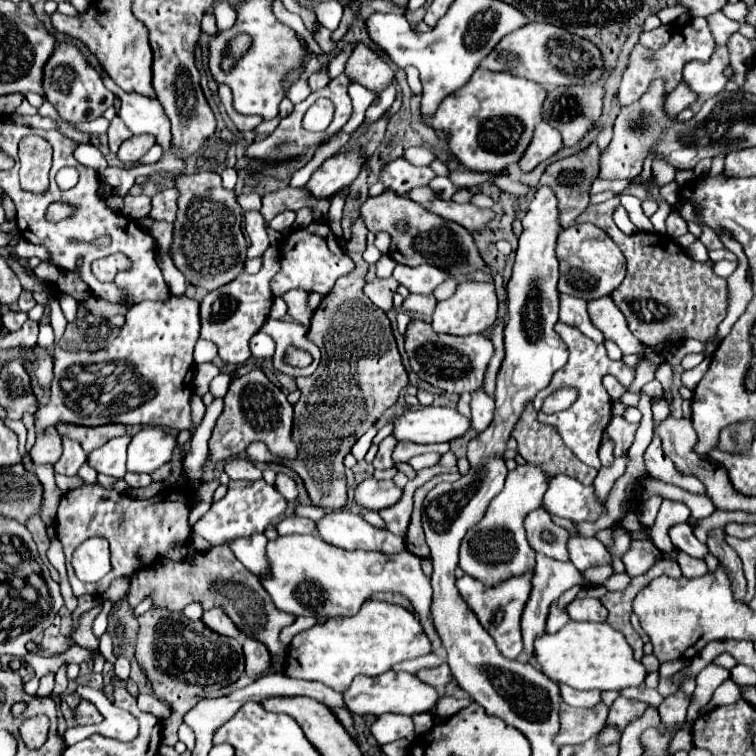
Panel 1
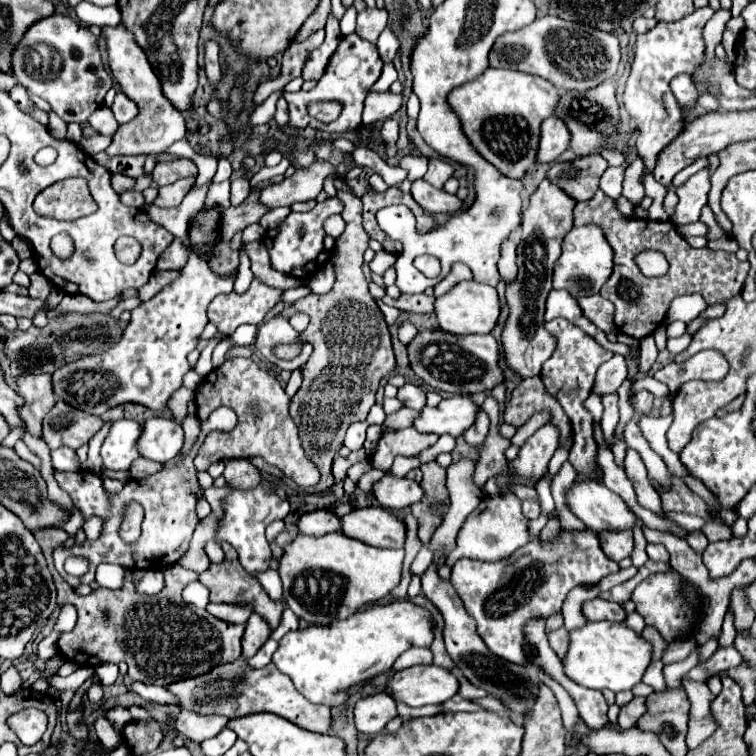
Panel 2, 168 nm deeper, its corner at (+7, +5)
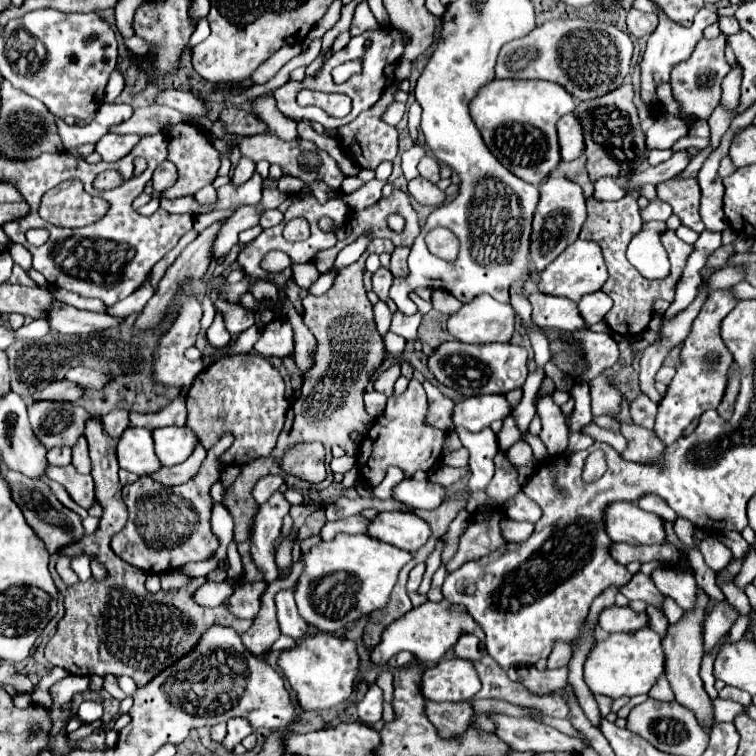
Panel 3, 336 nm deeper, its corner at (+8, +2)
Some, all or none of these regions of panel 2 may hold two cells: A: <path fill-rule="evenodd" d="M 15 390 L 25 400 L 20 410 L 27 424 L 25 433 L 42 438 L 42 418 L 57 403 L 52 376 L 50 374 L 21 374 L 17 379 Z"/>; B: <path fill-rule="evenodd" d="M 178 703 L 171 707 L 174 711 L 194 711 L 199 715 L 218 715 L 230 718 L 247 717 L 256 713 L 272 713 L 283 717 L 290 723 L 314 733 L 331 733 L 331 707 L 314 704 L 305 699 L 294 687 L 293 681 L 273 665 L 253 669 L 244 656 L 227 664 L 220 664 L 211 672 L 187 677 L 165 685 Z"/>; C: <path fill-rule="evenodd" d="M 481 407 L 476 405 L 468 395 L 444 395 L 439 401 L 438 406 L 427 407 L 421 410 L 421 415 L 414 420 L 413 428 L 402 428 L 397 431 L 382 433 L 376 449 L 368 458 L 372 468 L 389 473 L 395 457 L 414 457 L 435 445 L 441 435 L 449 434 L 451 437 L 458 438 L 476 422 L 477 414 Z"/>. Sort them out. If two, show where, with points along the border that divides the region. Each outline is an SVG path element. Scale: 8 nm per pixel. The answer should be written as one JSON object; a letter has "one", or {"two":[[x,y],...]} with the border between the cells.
{"A":"one","B":"one","C":{"two":[[413,428],[420,432],[434,433],[438,436]]}}

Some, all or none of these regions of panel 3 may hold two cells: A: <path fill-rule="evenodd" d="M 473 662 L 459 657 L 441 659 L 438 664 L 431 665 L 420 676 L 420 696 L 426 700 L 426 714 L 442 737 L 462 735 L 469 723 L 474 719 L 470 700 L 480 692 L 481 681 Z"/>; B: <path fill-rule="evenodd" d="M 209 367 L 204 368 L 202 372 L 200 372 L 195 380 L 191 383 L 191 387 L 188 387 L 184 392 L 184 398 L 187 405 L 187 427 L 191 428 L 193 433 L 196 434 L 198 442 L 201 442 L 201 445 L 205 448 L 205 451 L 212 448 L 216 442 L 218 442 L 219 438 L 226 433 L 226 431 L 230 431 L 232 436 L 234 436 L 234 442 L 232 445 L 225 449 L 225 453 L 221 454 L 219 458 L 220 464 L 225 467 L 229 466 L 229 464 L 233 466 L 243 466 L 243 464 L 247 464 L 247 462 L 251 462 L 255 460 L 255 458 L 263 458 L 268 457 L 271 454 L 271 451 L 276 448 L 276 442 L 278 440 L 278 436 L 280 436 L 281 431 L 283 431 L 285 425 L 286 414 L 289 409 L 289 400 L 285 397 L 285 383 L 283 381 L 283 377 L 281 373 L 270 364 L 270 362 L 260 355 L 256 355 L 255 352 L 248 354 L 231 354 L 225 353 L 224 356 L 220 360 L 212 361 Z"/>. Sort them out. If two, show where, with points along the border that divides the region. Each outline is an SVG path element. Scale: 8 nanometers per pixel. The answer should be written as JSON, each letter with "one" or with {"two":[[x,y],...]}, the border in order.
{"A":{"two":[[426,700],[429,699],[436,702],[469,701]]},"B":"one"}

